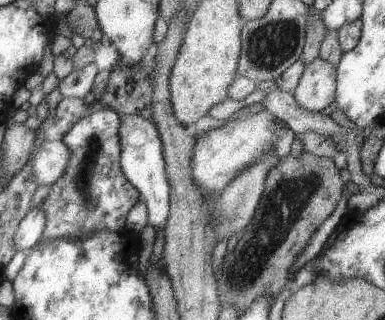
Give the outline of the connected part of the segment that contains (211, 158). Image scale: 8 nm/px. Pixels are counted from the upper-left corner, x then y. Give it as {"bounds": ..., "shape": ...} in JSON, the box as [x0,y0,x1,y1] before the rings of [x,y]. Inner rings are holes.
{"bounds":[192,108,295,193],"shape":[[[263,108],[256,114],[246,116],[244,120],[232,118],[230,122],[212,130],[203,132],[195,140],[194,154],[192,155],[192,180],[200,184],[206,192],[219,193],[244,168],[250,168],[260,160],[260,156],[274,155],[283,158],[289,154],[289,146],[295,133],[284,125],[276,116],[266,112]]]}

